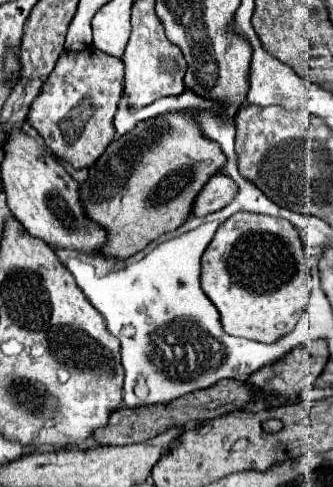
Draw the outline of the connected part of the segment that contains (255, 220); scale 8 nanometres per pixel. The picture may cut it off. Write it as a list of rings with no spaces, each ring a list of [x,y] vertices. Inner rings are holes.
[[[236,213],[232,219],[222,223],[204,251],[202,257],[202,291],[214,303],[220,313],[222,329],[234,337],[248,337],[254,341],[276,343],[282,335],[290,333],[306,303],[312,289],[312,277],[308,275],[304,243],[296,227],[284,219],[256,215],[256,213]]]

